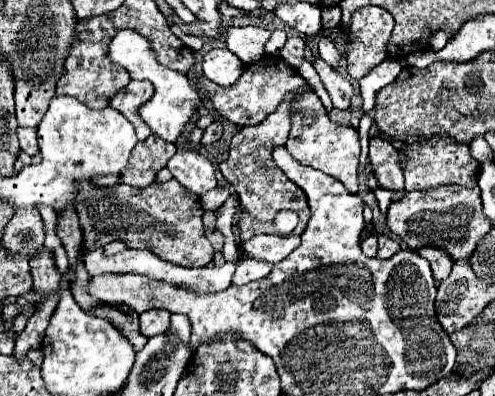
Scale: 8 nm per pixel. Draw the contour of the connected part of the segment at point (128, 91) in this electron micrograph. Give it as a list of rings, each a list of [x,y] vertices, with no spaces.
[[[149,80],[143,82],[129,82],[123,90],[119,90],[113,100],[111,100],[111,108],[119,110],[123,116],[127,116],[127,120],[135,126],[137,138],[139,142],[145,142],[151,136],[151,128],[139,118],[137,110],[143,102],[147,102],[153,96],[153,84]]]

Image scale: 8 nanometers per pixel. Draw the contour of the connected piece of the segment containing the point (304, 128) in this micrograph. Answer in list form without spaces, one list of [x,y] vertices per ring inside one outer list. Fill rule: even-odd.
[[[313,90],[295,94],[291,102],[291,132],[287,140],[287,152],[303,166],[317,168],[343,182],[349,192],[357,192],[357,164],[341,164],[349,158],[349,126],[341,126],[329,120],[325,106]]]

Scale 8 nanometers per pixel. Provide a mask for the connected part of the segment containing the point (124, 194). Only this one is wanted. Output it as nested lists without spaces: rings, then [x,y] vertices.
[[[175,178],[165,184],[153,182],[147,188],[133,188],[127,184],[103,188],[87,184],[79,190],[75,208],[83,228],[85,250],[123,240],[129,248],[147,248],[159,258],[185,268],[201,268],[213,260],[213,246],[203,232],[203,208],[199,196],[187,196],[185,188]]]

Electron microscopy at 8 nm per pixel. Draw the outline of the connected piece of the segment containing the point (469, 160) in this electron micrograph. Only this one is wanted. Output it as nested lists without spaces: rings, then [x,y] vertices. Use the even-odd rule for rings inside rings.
[[[435,138],[435,142],[423,142],[423,146],[403,146],[403,154],[409,156],[405,170],[405,190],[429,190],[439,184],[461,184],[475,186],[475,176],[479,172],[477,160],[469,154],[469,146],[459,146],[449,138]]]

